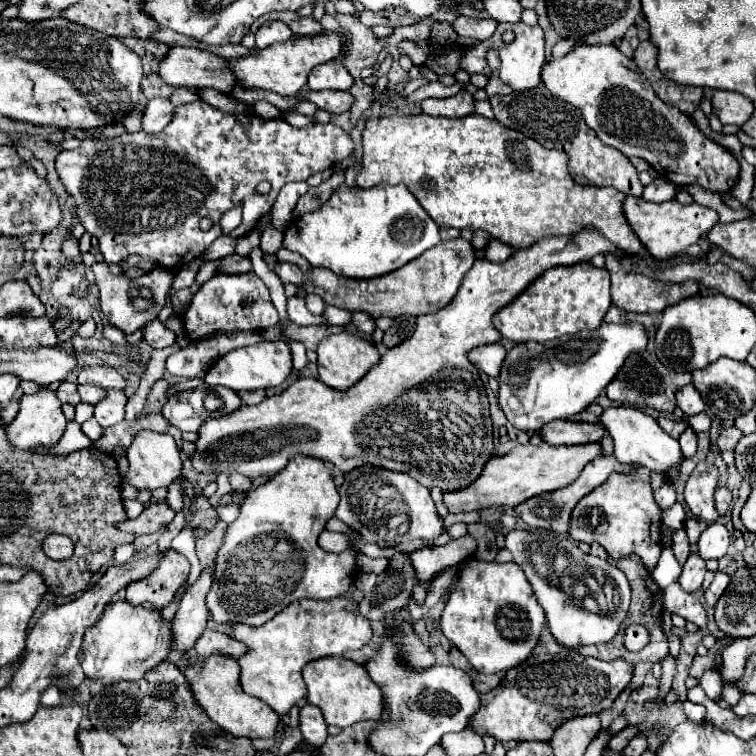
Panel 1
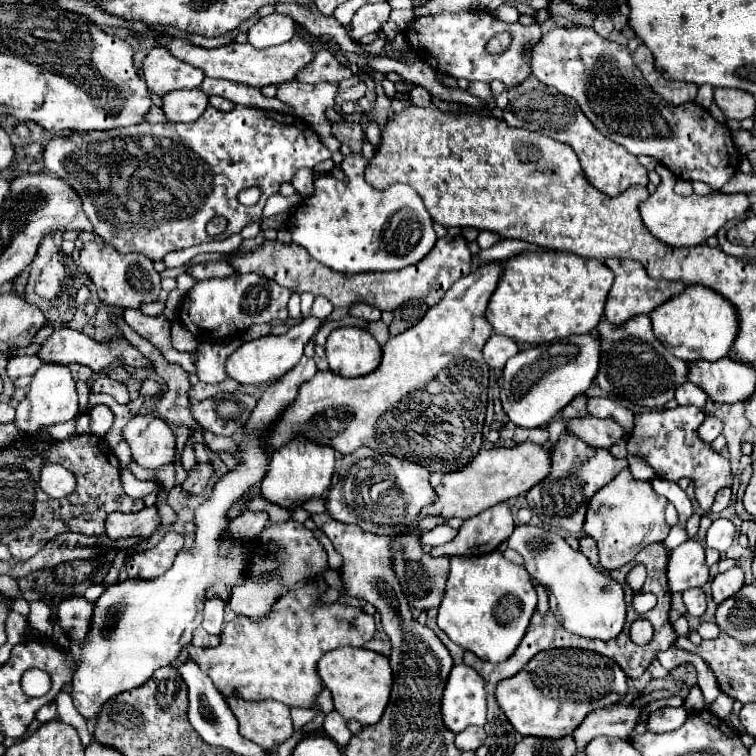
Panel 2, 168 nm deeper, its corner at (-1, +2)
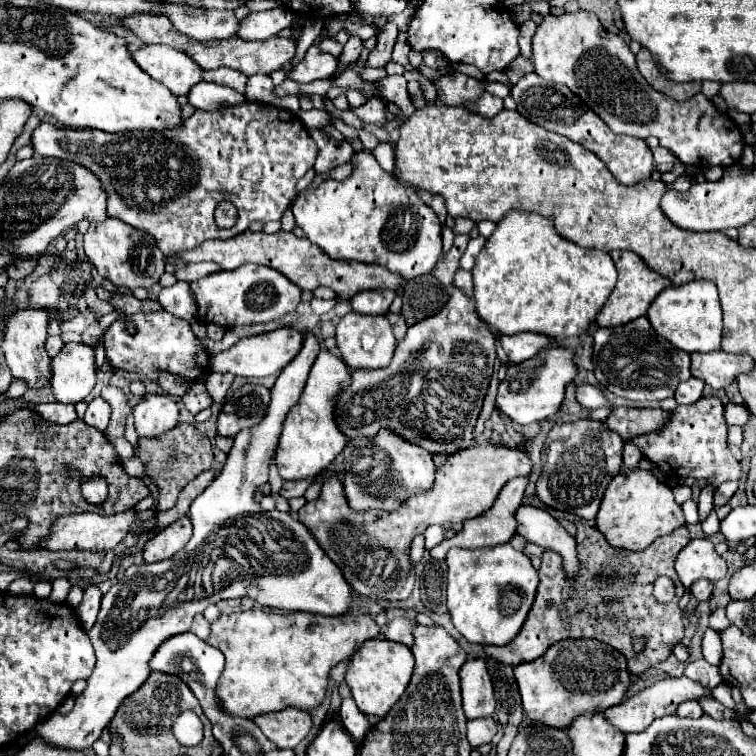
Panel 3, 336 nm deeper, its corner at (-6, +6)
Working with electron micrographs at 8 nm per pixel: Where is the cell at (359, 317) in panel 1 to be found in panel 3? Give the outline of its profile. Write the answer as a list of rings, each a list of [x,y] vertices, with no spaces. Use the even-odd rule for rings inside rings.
[[[368,290],[368,292],[362,292],[362,294],[356,294],[350,304],[352,304],[352,310],[358,312],[358,314],[388,314],[388,308],[394,300],[394,292],[392,290]]]

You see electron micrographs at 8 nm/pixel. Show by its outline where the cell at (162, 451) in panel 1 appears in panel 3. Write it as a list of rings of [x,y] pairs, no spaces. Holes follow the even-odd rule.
[[[144,396],[144,400],[134,406],[134,426],[140,438],[160,438],[178,424],[178,406],[170,396]]]

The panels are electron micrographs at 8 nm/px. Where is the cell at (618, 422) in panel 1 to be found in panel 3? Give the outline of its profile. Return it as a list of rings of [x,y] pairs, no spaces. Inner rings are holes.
[[[590,384],[578,386],[576,398],[584,408],[590,408],[590,410],[592,408],[612,408],[612,402],[606,398],[604,390],[600,390],[598,386],[590,386]]]

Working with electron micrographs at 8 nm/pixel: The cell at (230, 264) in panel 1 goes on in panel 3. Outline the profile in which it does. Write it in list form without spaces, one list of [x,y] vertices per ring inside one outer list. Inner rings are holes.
[[[202,262],[202,264],[186,264],[184,268],[176,270],[176,278],[178,280],[184,280],[184,282],[194,282],[198,278],[204,278],[208,274],[214,274],[214,272],[220,272],[222,268],[216,264],[216,262]]]

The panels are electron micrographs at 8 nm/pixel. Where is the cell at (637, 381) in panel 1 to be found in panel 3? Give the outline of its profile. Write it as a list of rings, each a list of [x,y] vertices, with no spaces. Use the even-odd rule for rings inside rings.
[[[636,318],[620,330],[598,328],[594,334],[594,376],[608,392],[636,402],[660,402],[672,398],[680,380],[690,378],[690,354],[672,348],[658,336],[648,318]]]

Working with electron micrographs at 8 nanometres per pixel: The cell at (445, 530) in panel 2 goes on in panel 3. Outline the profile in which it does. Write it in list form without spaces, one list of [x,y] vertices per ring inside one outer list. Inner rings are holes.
[[[420,534],[420,536],[416,536],[416,538],[412,540],[412,546],[410,546],[410,556],[412,556],[412,564],[418,564],[418,562],[420,562],[420,558],[422,558],[424,551],[424,536]]]

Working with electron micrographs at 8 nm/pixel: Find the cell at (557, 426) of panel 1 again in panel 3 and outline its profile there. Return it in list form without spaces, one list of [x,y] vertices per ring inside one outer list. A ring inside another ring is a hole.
[[[612,408],[612,414],[604,420],[604,426],[624,440],[632,440],[660,428],[668,418],[670,412],[662,408]]]

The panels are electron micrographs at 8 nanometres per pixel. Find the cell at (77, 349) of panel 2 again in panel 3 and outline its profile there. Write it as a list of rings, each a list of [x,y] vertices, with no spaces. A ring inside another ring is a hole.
[[[158,310],[150,314],[132,314],[126,320],[116,320],[102,334],[102,346],[106,352],[106,362],[110,362],[112,368],[120,368],[126,372],[140,372],[150,380],[158,380],[160,370],[166,370],[170,374],[188,380],[198,380],[198,376],[206,374],[206,370],[210,368],[210,356],[192,334],[190,324],[182,322],[180,318],[174,318],[166,310]],[[128,320],[136,328],[134,334],[128,334],[126,330]]]

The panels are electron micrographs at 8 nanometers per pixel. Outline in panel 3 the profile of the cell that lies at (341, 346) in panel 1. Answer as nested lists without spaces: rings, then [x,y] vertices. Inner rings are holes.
[[[348,312],[336,326],[336,346],[348,368],[384,368],[394,354],[396,340],[386,316],[360,316]]]

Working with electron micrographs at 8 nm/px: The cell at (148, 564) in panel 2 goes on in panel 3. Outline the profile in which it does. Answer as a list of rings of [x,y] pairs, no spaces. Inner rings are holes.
[[[188,516],[166,526],[160,534],[156,534],[152,540],[144,544],[144,552],[142,552],[144,562],[160,562],[172,558],[176,552],[180,552],[186,546],[190,534],[192,534],[192,522]]]

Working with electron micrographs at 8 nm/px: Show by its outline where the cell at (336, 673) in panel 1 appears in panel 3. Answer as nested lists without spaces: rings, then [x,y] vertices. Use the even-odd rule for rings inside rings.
[[[376,638],[376,640],[366,640],[354,652],[354,656],[348,660],[344,680],[350,686],[352,698],[356,700],[360,712],[384,718],[388,710],[394,706],[394,702],[398,702],[398,698],[404,694],[410,682],[412,668],[414,668],[414,658],[410,654],[410,648],[398,642]]]

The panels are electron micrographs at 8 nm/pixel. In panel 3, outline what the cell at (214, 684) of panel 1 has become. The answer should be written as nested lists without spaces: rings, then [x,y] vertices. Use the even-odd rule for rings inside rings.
[[[294,708],[256,716],[254,724],[258,724],[262,734],[280,748],[294,748],[310,732],[312,726],[310,714]]]

